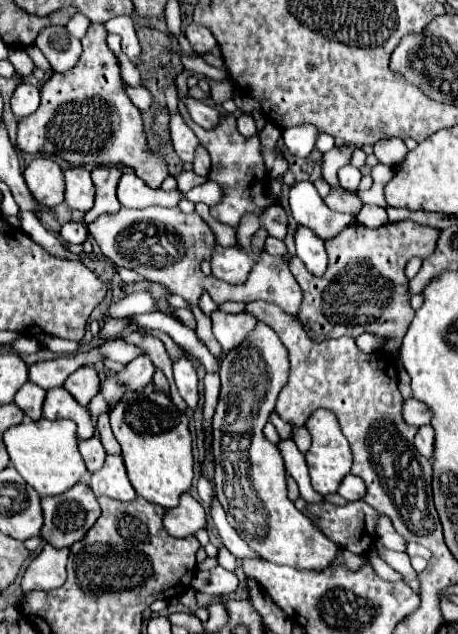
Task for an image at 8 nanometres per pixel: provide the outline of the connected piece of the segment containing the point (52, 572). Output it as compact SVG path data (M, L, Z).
M46 544L42 552L30 562L22 578L22 590L54 590L66 582L66 560L70 550L68 548L54 548Z

